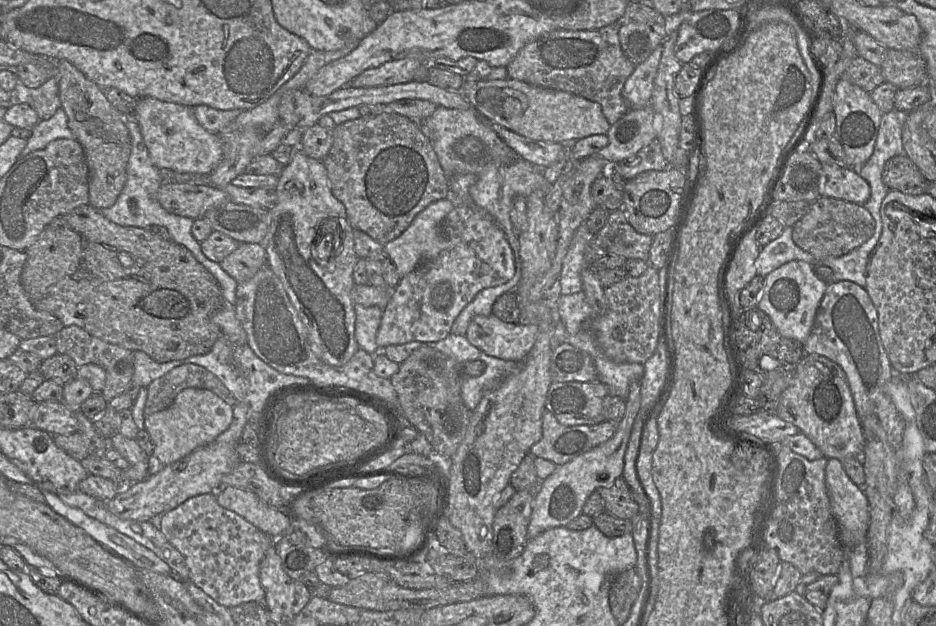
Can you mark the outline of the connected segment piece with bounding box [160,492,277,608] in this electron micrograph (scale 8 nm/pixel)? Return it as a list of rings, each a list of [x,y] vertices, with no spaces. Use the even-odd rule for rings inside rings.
[[[216,493],[193,496],[161,516],[161,533],[184,557],[190,570],[190,580],[219,604],[228,608],[249,601],[265,600],[260,582],[260,564],[275,539],[267,535],[239,514],[222,507]]]

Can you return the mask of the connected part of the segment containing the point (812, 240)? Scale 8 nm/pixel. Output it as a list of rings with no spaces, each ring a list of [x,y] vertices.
[[[820,196],[811,203],[807,214],[795,223],[792,238],[798,247],[820,261],[840,257],[861,246],[873,236],[874,229],[875,221],[864,205]]]

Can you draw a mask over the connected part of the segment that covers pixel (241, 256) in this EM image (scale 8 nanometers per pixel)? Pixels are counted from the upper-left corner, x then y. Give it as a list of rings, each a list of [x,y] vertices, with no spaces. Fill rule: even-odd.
[[[242,242],[221,262],[221,267],[238,283],[252,278],[266,263],[266,251],[262,243]]]

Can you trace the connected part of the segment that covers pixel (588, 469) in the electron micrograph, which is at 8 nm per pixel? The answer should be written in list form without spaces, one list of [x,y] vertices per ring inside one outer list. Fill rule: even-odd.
[[[634,381],[629,386],[629,393],[626,398],[625,413],[618,424],[615,434],[606,442],[592,448],[591,450],[577,456],[570,462],[559,465],[557,469],[544,481],[539,482],[539,491],[533,501],[532,513],[527,528],[527,541],[544,531],[555,527],[566,527],[566,525],[582,514],[582,508],[589,495],[600,487],[609,487],[613,482],[622,476],[624,467],[624,455],[631,435],[634,420],[639,412],[641,404],[641,384]],[[601,474],[606,474],[605,479],[600,479]]]

